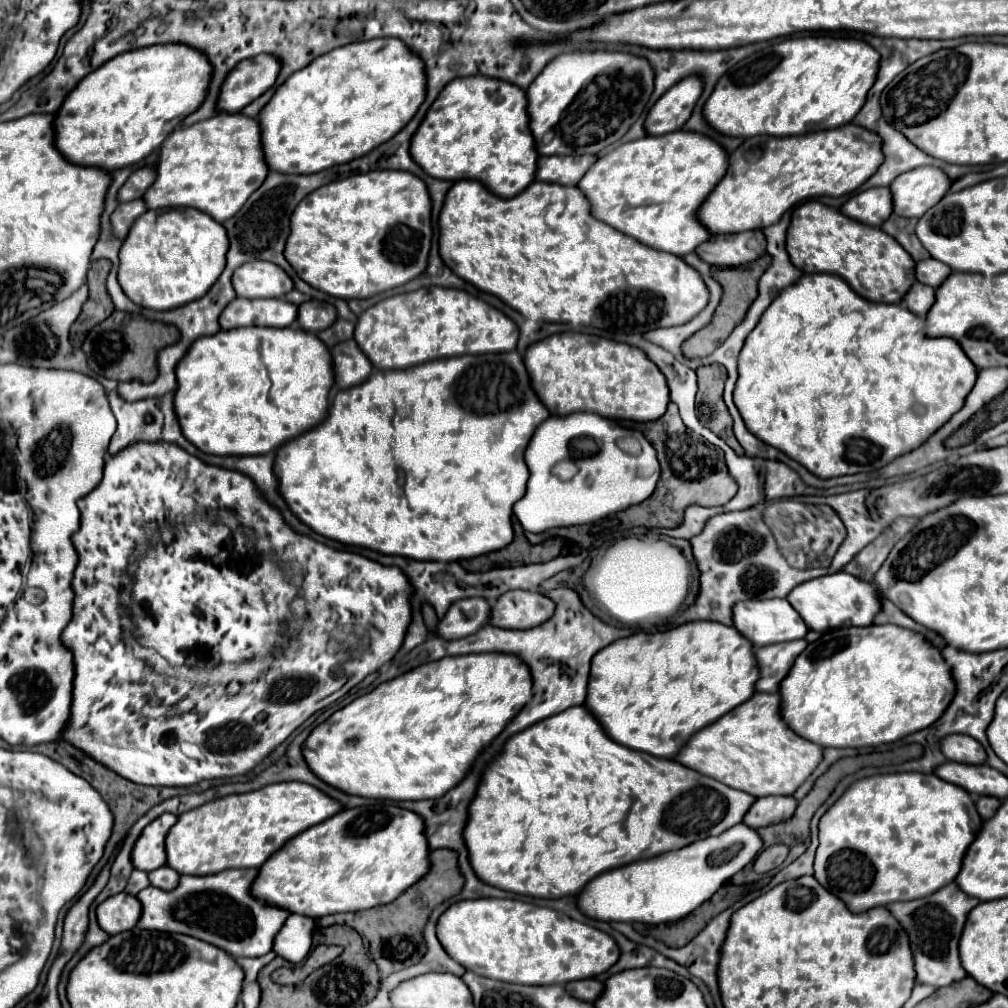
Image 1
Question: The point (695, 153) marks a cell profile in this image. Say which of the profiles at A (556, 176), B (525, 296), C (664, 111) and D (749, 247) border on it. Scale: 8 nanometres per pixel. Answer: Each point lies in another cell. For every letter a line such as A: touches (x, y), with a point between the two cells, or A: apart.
A: touches (587, 170)
B: touches (620, 230)
C: touches (664, 134)
D: touches (702, 242)

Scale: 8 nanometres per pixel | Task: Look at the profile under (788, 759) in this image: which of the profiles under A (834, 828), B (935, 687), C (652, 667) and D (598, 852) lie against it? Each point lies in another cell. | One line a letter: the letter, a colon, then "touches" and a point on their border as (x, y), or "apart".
A: apart
B: touches (791, 729)
C: touches (711, 723)
D: touches (713, 778)

